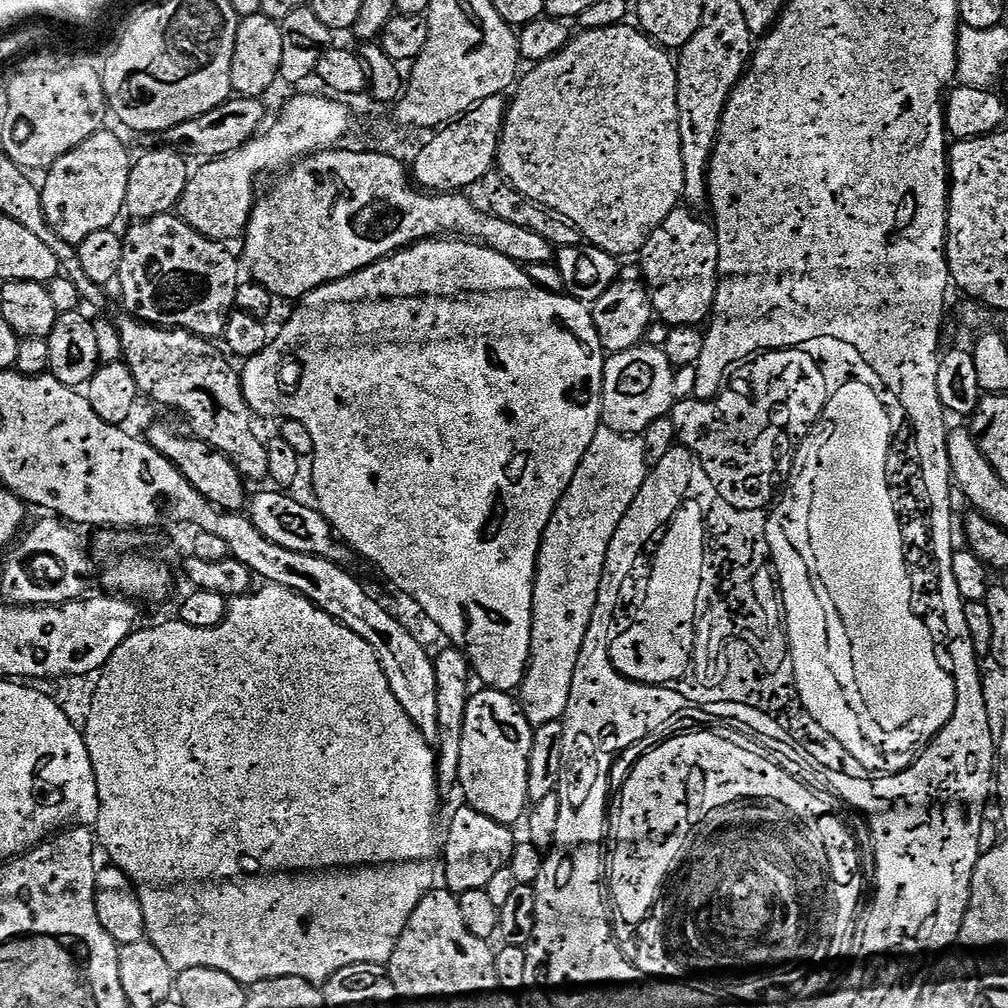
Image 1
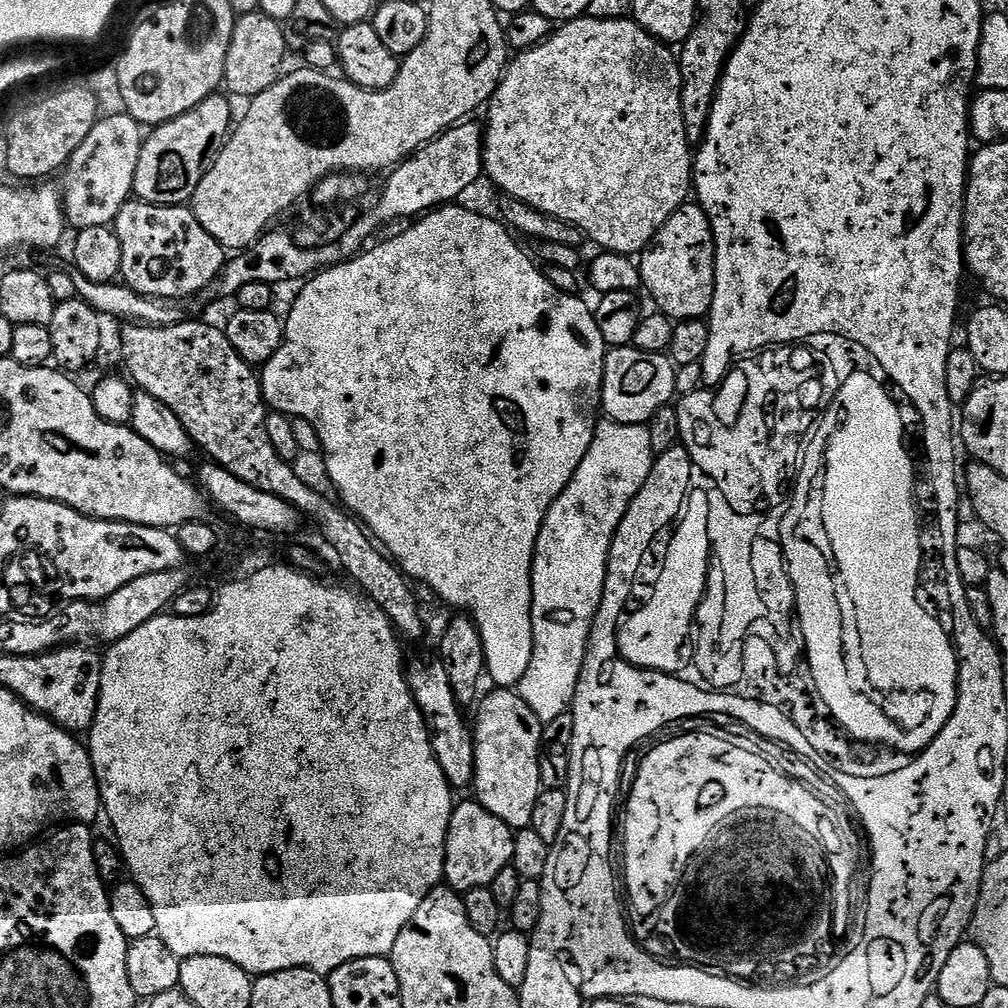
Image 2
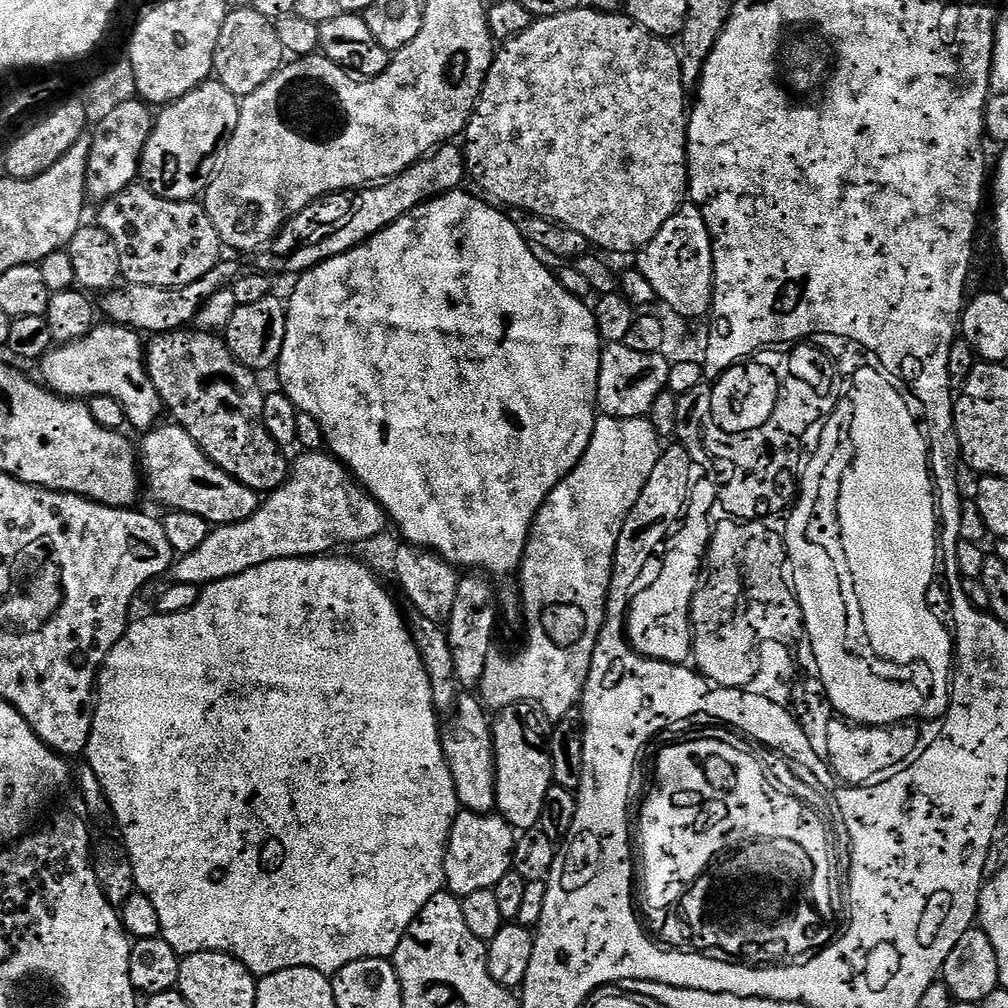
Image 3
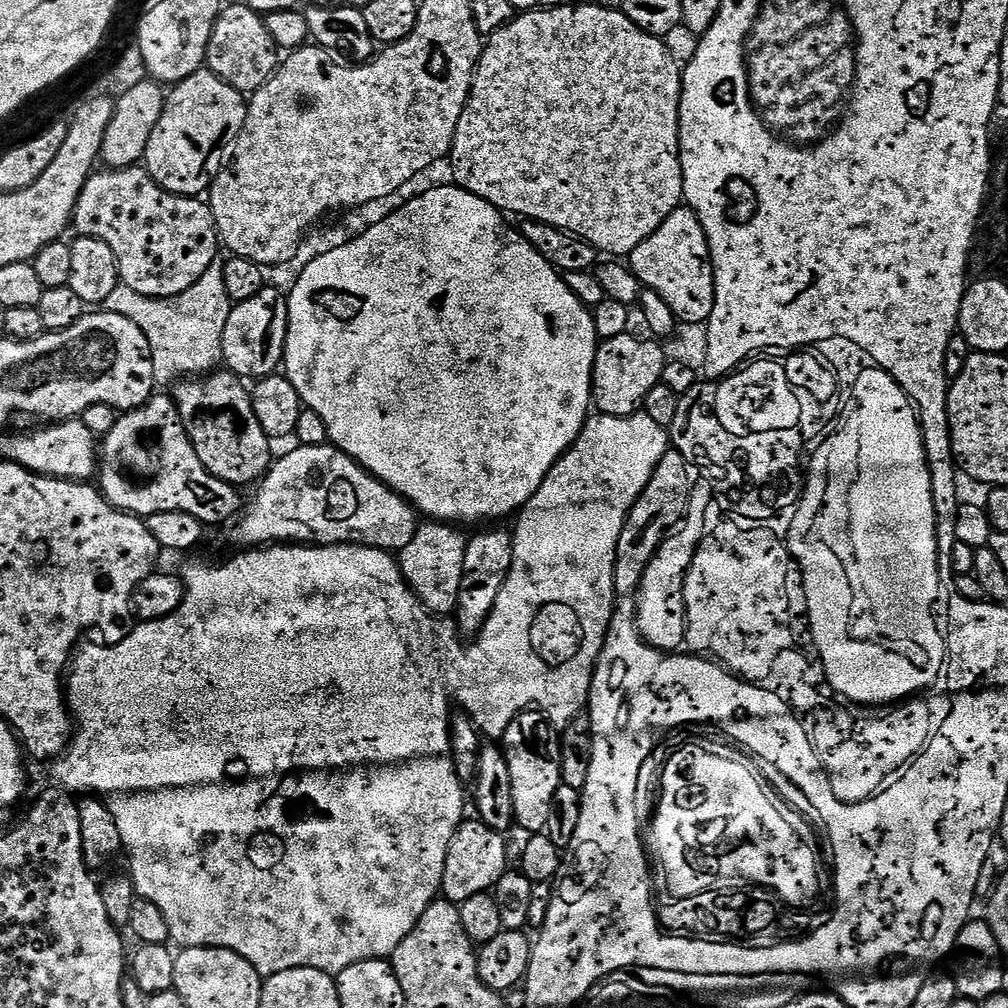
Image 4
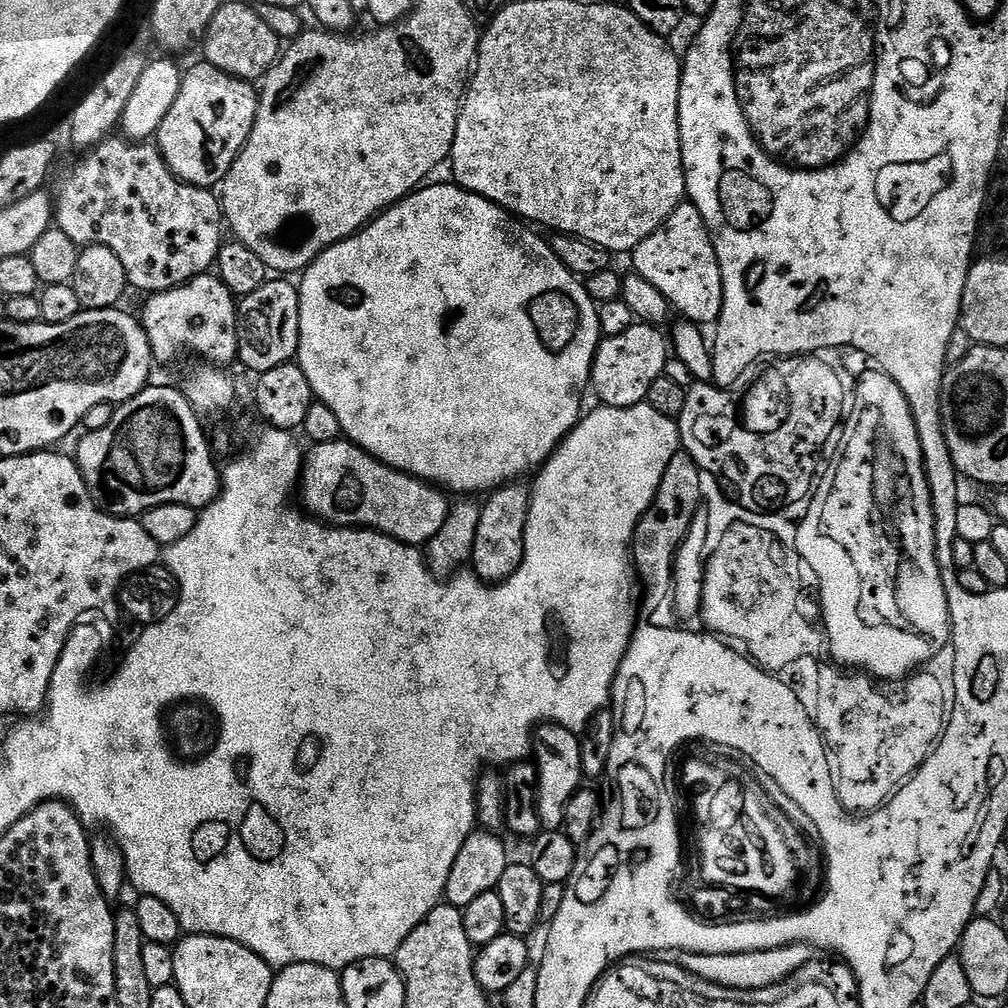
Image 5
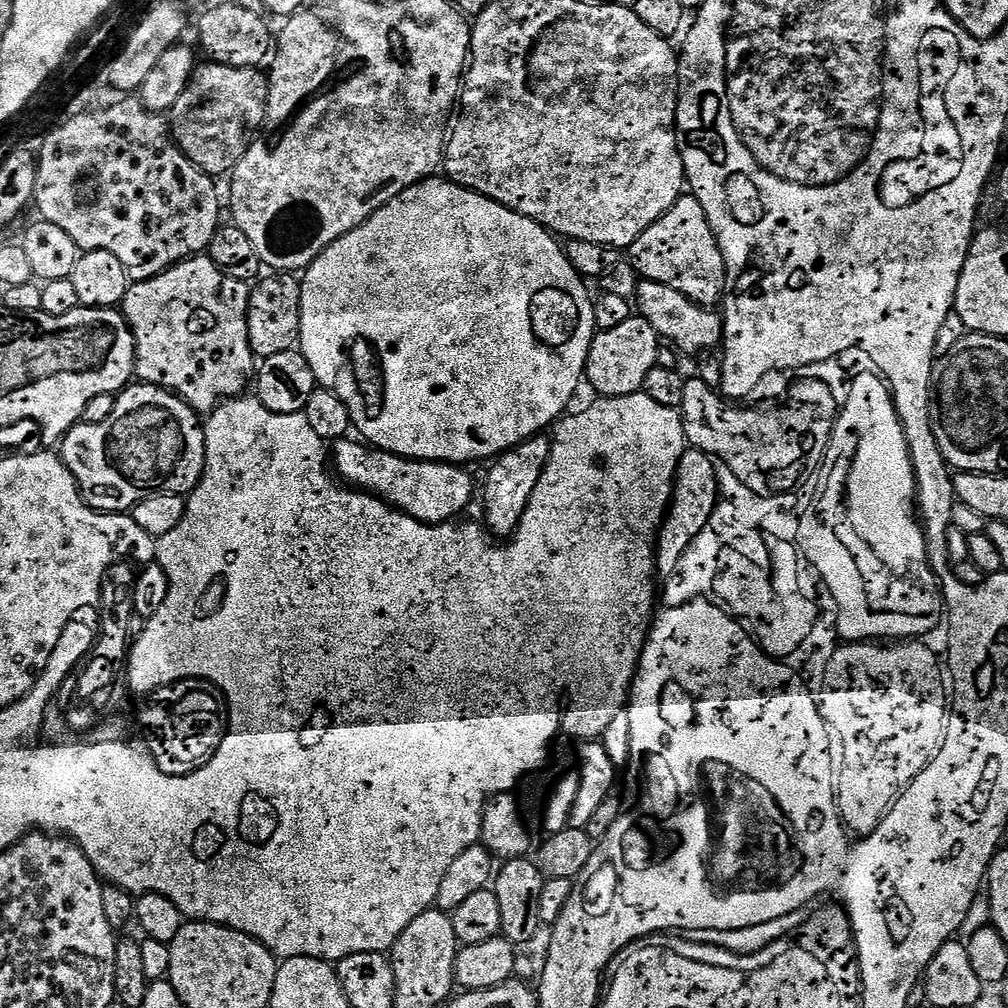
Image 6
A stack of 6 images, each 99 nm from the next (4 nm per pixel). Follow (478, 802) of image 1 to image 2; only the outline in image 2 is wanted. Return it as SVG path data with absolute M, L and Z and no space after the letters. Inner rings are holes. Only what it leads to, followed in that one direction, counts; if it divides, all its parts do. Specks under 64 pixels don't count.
M492 690L492 693L482 700L479 701L480 709L476 712L476 724L474 720L472 728L474 799L483 808L490 810L494 818L506 822L508 828L527 828L534 818L534 802L538 802L542 791L542 721L532 713L527 702L515 691Z

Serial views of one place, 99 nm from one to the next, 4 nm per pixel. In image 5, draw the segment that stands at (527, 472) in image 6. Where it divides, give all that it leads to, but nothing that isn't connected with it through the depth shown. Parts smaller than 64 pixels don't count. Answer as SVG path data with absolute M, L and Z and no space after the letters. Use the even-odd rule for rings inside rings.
M524 482L503 484L502 487L487 493L480 509L478 530L470 559L471 571L485 584L500 584L510 578L514 570L518 570L524 553L524 531L531 501L529 485L524 485Z

